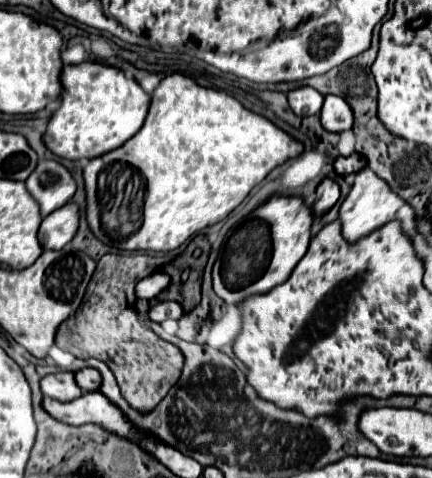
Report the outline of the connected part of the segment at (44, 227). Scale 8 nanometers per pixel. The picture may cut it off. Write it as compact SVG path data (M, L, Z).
M75 203L63 205L59 211L47 215L39 225L39 241L43 249L59 251L63 249L77 233L79 209Z

